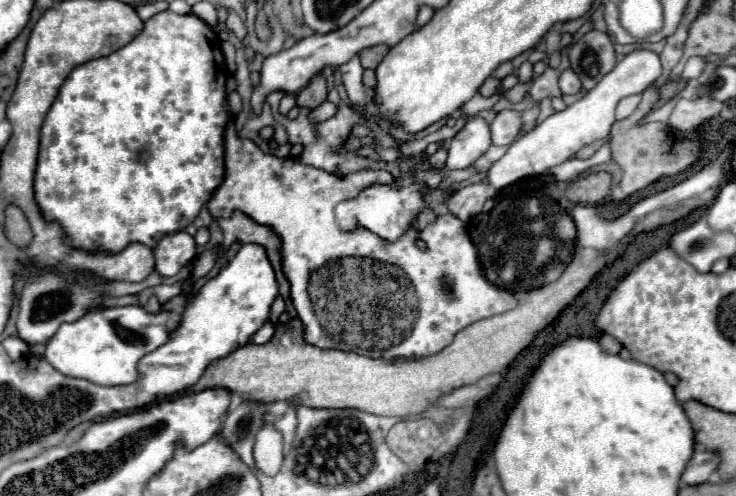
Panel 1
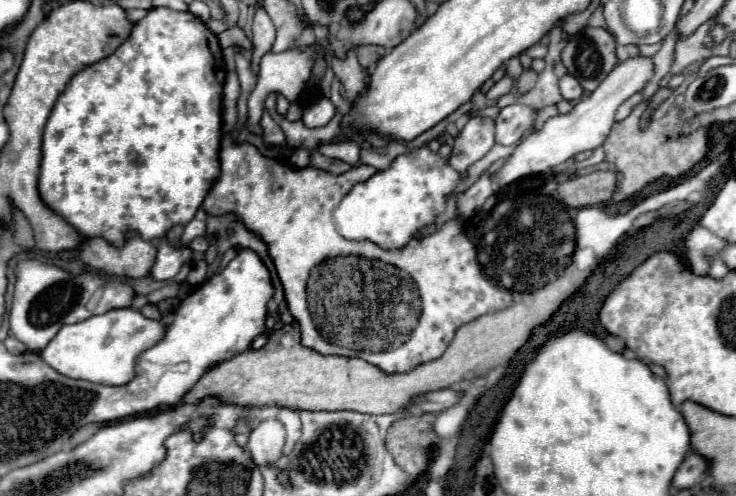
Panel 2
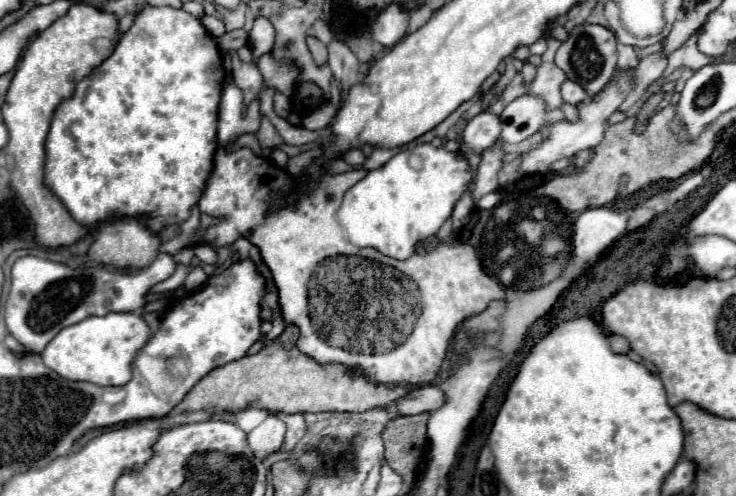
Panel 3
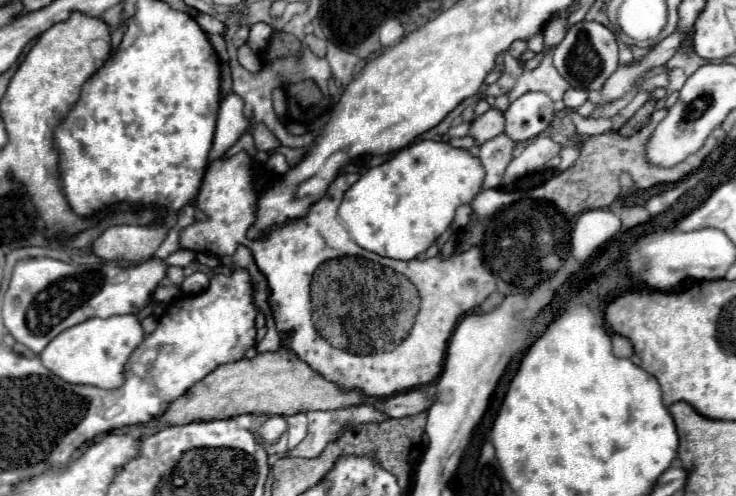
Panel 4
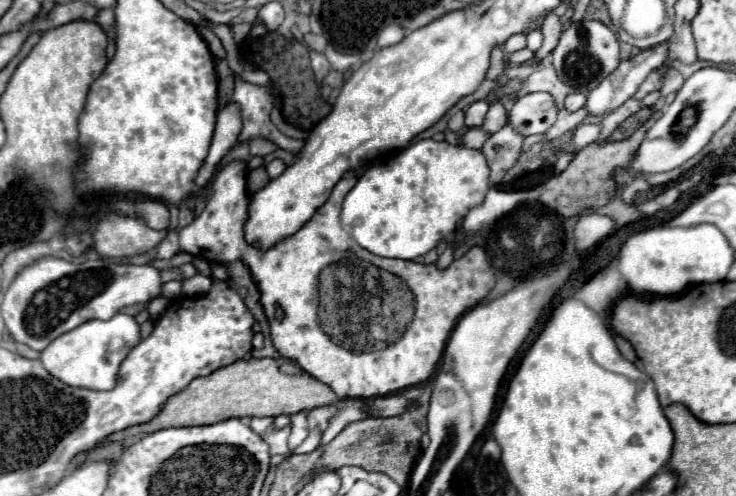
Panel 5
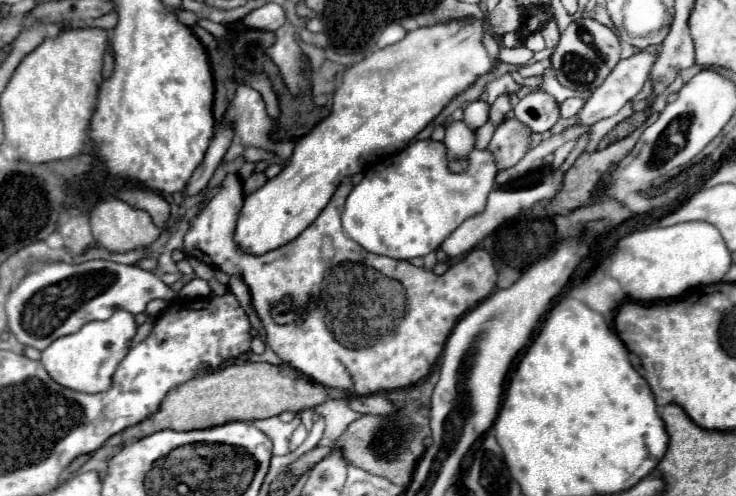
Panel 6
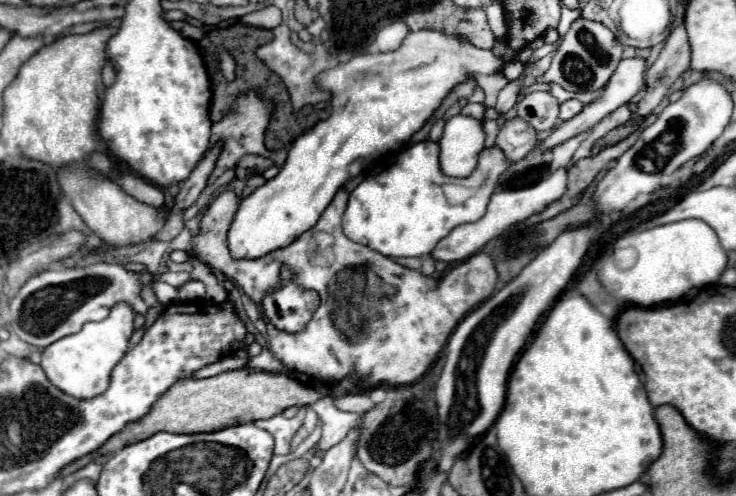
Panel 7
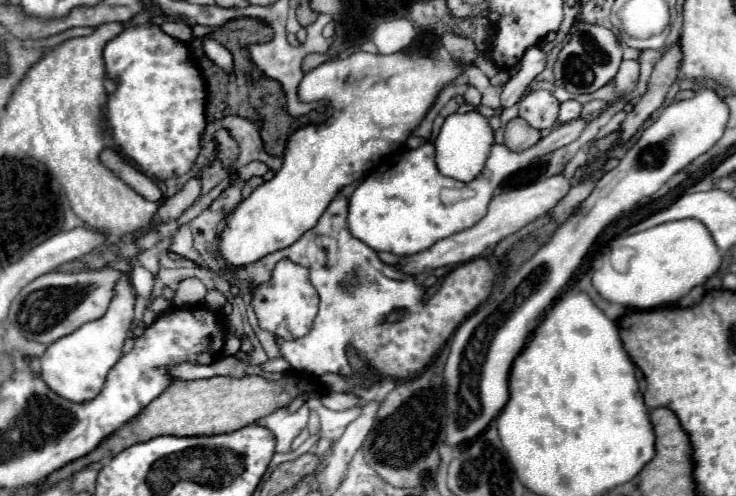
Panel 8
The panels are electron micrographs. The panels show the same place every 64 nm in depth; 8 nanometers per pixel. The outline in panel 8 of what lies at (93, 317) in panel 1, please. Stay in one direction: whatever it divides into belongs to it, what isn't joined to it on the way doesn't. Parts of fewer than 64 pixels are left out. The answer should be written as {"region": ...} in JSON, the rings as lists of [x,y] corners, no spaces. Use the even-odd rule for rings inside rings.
{"region":[[[126,274],[116,280],[110,308],[102,318],[80,326],[76,332],[56,340],[46,348],[40,362],[42,380],[48,384],[50,390],[54,390],[56,394],[60,394],[60,398],[70,402],[88,402],[98,396],[98,392],[104,386],[106,374],[122,356],[122,346],[130,334],[130,324],[134,316],[134,300],[136,292],[130,282],[130,276]]]}

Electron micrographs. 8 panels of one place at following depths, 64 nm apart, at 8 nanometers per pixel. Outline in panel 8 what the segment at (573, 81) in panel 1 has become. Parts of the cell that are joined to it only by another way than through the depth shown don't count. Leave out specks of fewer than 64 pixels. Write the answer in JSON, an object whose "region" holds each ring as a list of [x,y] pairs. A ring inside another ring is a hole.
{"region":[[[576,100],[562,102],[562,104],[560,104],[560,116],[558,116],[558,122],[560,122],[560,124],[568,124],[568,122],[580,118],[580,110],[582,110],[582,104],[578,104]]]}

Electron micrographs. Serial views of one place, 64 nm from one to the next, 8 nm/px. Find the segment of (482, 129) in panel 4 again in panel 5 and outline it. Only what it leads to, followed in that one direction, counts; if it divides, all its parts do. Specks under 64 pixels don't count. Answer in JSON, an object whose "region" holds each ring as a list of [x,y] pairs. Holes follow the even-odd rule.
{"region":[[[496,100],[496,102],[490,104],[490,110],[488,110],[488,114],[486,114],[486,120],[484,120],[482,128],[484,128],[488,134],[494,134],[494,132],[498,132],[506,122],[508,122],[508,110],[506,110],[506,106],[504,106],[500,100]]]}

